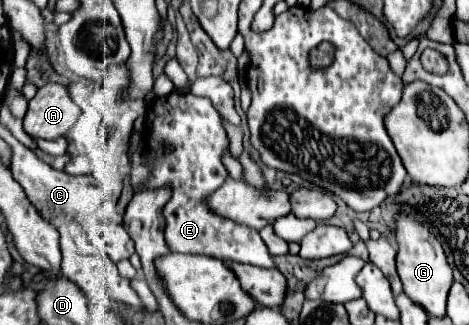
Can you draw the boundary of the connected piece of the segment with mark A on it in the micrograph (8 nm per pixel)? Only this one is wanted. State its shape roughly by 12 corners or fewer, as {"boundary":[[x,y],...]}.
{"boundary":[[46,84],[28,102],[24,130],[66,136],[80,108],[62,84]]}

